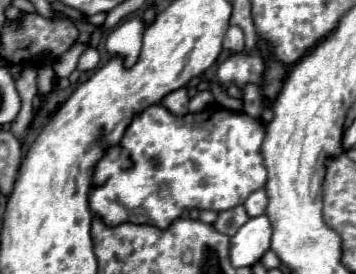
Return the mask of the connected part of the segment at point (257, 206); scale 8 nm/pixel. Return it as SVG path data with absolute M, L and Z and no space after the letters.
M257 189L255 193L251 193L245 201L245 209L249 213L249 217L257 217L257 215L263 215L265 209L267 209L267 191L265 189Z

